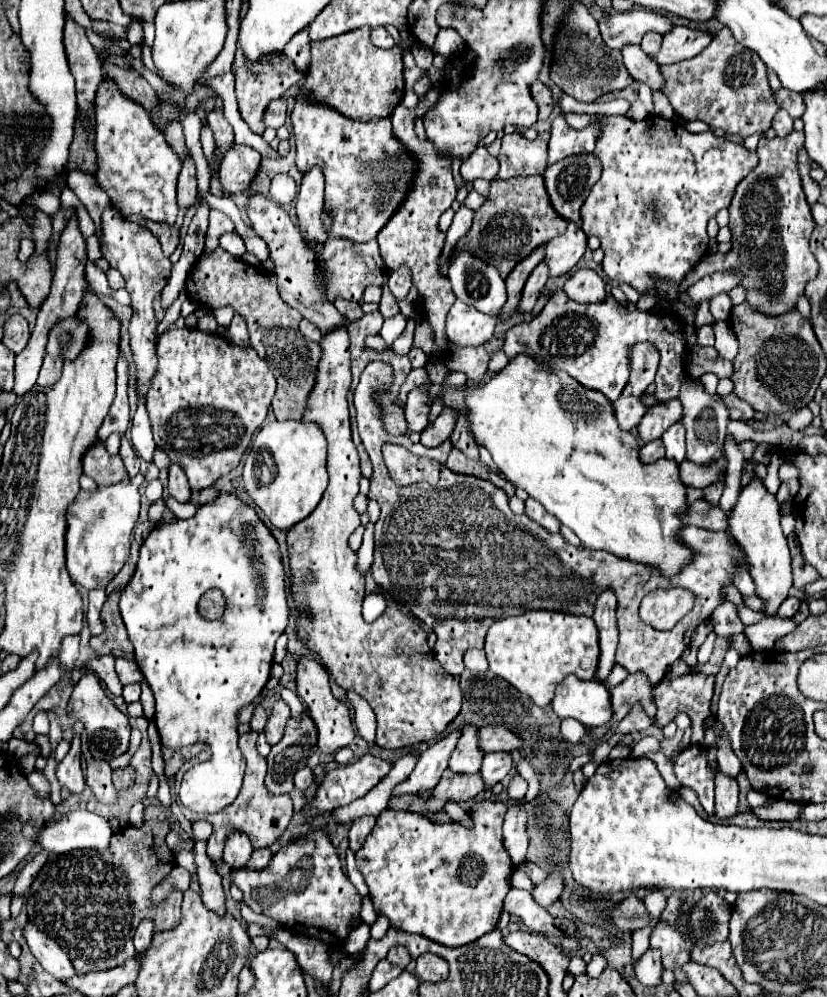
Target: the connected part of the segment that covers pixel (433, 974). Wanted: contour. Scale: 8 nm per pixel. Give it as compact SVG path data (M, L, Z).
M423 953L417 957L417 977L421 981L443 981L447 979L447 971L447 961L433 953Z

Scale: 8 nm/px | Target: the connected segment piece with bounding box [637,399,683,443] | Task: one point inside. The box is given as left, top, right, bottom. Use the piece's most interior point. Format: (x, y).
(660, 417)

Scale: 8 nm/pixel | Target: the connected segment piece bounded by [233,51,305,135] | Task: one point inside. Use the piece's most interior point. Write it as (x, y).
(276, 75)

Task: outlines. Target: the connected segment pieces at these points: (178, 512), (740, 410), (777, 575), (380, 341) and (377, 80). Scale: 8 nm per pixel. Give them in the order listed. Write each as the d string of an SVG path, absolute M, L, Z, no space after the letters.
M173 497L165 499L165 503L178 519L191 518L198 509L198 506L192 503L179 503Z
M729 395L729 397L725 397L723 399L723 403L727 405L727 409L729 409L729 413L731 413L731 419L735 417L735 419L751 419L753 417L753 409L751 409L751 405L747 405L743 399L739 399L737 395Z
M753 477L749 485L741 487L739 499L735 507L729 513L729 529L737 543L741 545L747 563L749 563L749 573L755 581L757 595L767 601L767 615L775 615L779 605L785 601L789 595L789 589L793 585L791 577L791 559L789 559L789 547L787 539L779 527L779 503L773 493L767 491L763 481L759 477Z
M369 335L369 337L365 339L365 345L367 345L369 349L377 351L377 353L383 353L383 351L389 349L389 345L385 343L385 339L383 339L381 335Z
M367 27L311 43L311 65L309 65L305 85L303 85L303 93L309 93L315 101L337 107L339 113L343 113L351 119L371 121L375 117L389 117L391 111L401 103L403 89L405 89L403 49L379 49L379 47L375 47L369 39Z

